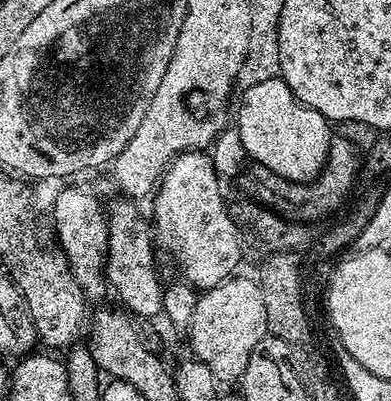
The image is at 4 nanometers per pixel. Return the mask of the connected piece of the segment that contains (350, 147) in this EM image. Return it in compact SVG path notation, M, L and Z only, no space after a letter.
M335 134L330 140L330 148L326 154L326 163L322 172L308 183L293 183L268 169L264 165L251 162L242 168L238 176L237 186L242 186L243 196L249 197L253 202L259 203L269 211L274 211L281 219L293 223L309 223L318 225L321 219L329 217L333 211L342 207L342 202L350 195L350 190L355 189L359 182L359 171L362 168L363 152L358 152L358 147L350 139Z

